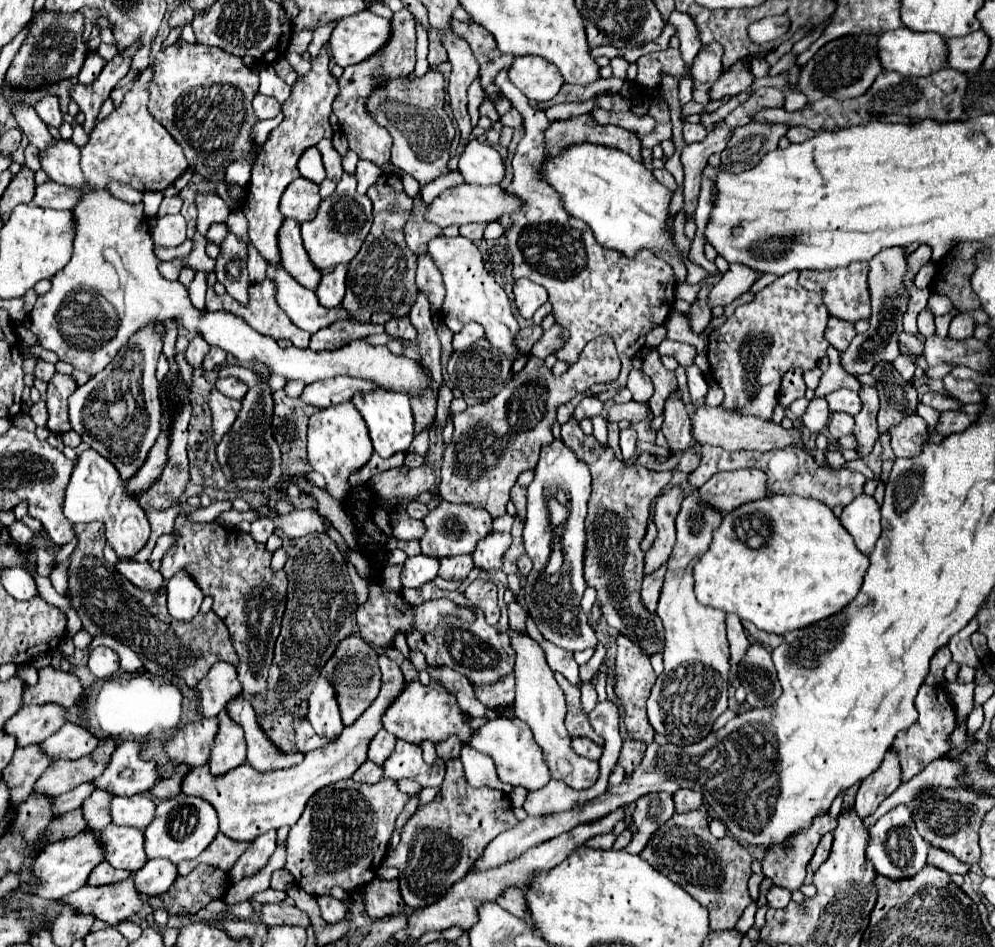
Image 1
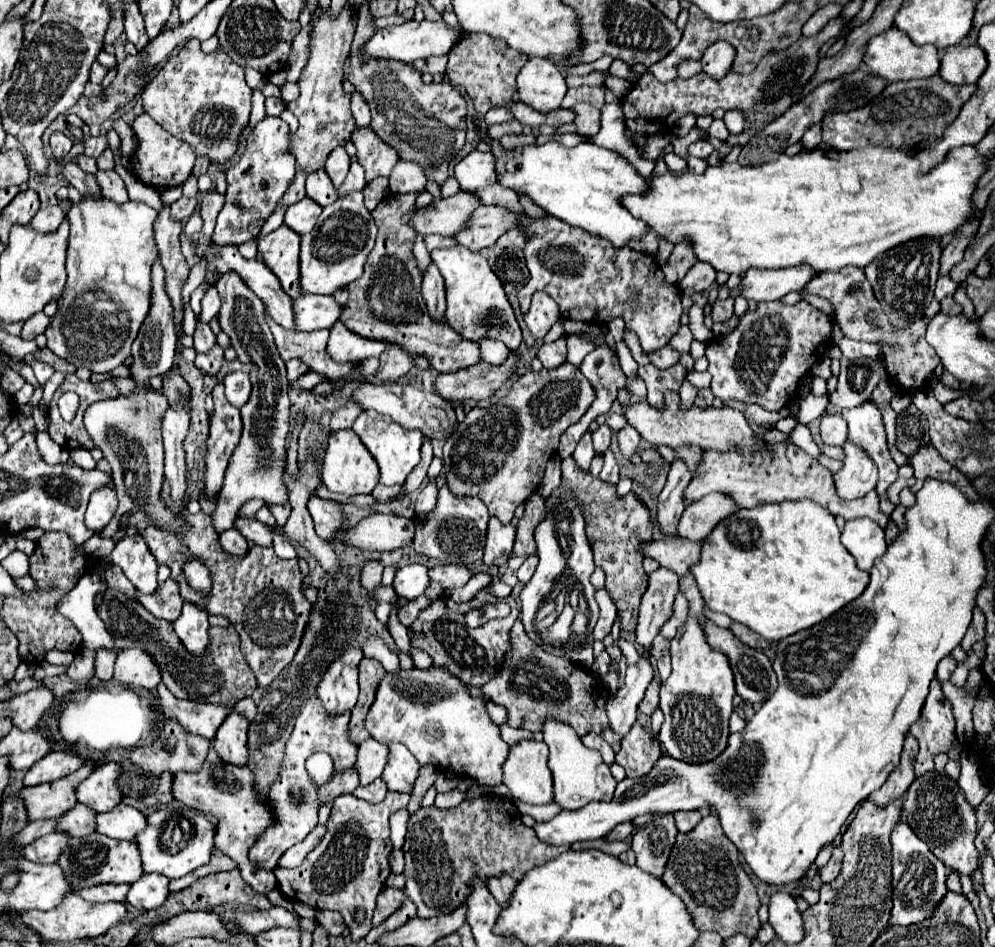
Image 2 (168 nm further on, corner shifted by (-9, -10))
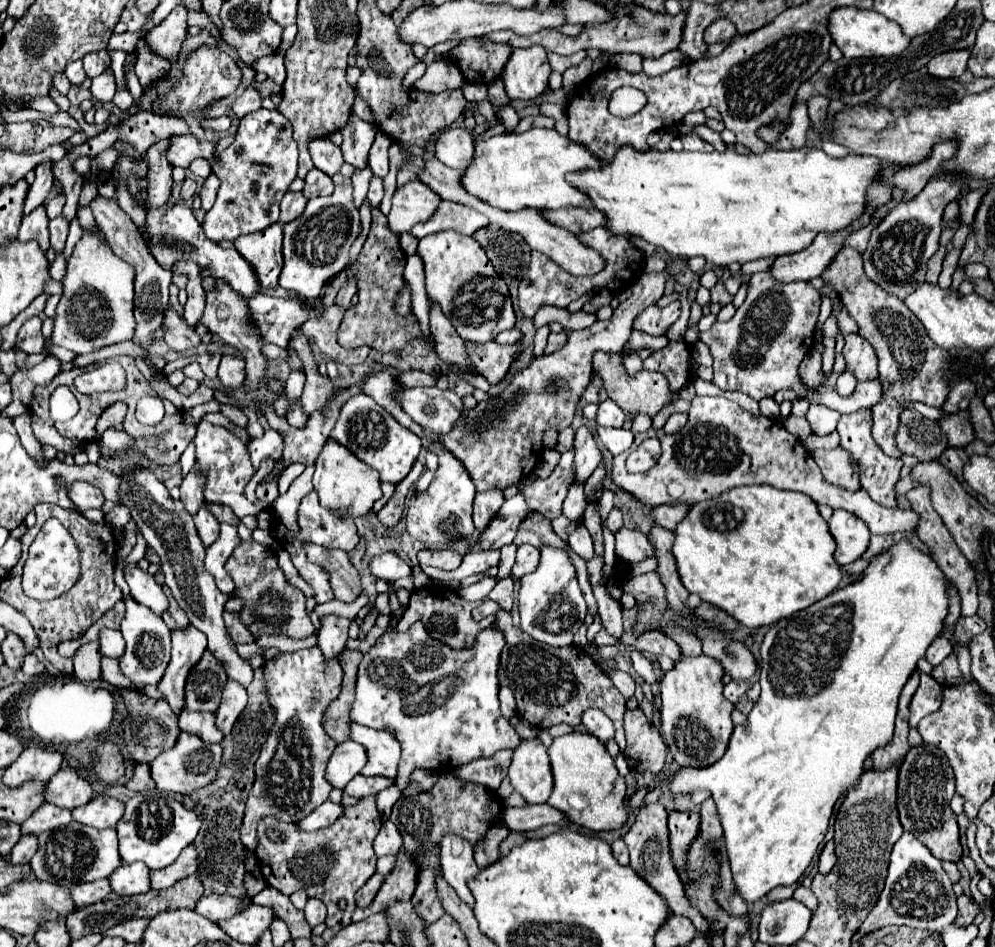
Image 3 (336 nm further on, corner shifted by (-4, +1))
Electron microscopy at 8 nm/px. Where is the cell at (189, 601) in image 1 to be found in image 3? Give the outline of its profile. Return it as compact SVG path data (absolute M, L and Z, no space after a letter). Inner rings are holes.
M195 626L175 630L171 638L171 662L159 682L159 690L165 694L171 710L179 714L185 708L185 678L189 678L189 670L201 660L201 654L207 648L207 638Z

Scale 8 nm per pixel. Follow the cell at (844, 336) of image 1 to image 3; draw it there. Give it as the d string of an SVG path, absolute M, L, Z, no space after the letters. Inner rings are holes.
M845 334L843 356L847 362L847 372L851 372L859 382L877 378L877 356L871 344L859 334Z

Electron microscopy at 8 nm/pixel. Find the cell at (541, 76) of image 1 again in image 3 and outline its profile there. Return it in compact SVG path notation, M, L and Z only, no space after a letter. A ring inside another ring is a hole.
M543 46L515 48L501 72L509 98L537 98L545 92L551 66Z

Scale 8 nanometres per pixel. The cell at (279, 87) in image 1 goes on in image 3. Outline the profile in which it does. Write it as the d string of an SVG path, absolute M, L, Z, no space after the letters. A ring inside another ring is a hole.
M249 86L249 88L233 102L231 110L233 110L233 114L235 114L237 118L243 118L245 114L259 110L259 108L261 108L261 100L263 100L261 94L259 94L255 88Z

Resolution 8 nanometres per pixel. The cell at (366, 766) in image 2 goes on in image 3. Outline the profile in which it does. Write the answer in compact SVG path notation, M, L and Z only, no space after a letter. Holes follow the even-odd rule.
M353 740L339 744L327 762L325 778L333 788L345 788L365 766L365 748Z

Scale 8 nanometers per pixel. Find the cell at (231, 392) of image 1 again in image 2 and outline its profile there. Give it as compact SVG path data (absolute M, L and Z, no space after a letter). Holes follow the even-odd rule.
M232 371L224 377L224 387L226 387L226 397L234 407L242 407L250 399L250 379L246 377L244 371Z

